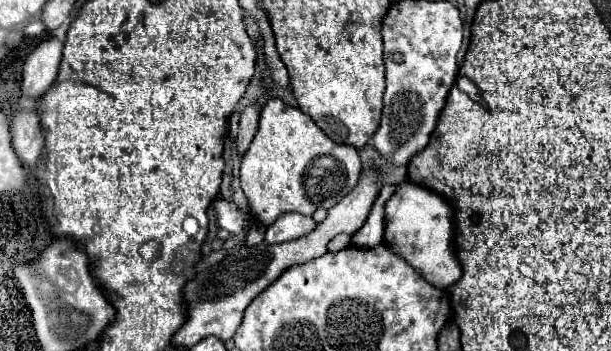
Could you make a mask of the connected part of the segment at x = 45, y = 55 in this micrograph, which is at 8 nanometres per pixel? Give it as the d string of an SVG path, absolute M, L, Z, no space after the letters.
M57 38L43 40L23 64L23 82L21 92L33 100L45 96L49 86L57 78L59 60L63 54L63 44Z

